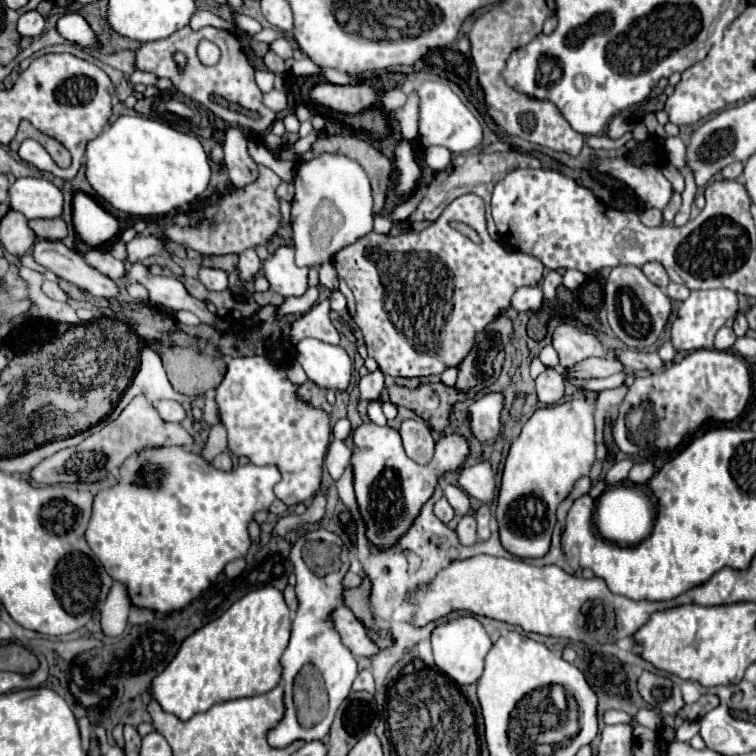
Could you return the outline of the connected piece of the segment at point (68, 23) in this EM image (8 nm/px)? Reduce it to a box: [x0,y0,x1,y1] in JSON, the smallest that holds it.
[56,14,96,48]

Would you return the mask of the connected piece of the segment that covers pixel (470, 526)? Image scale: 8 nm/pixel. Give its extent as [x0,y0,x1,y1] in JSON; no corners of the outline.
[456,516,478,546]

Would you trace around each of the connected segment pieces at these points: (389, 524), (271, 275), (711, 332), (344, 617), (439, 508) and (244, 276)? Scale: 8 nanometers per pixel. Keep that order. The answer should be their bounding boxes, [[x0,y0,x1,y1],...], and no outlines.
[[350,422,470,552],[264,248,308,298],[670,288,738,352],[330,606,378,656],[434,498,454,524],[238,248,260,282]]

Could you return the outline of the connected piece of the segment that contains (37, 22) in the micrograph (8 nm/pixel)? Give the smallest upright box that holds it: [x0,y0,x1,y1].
[18,10,44,38]

